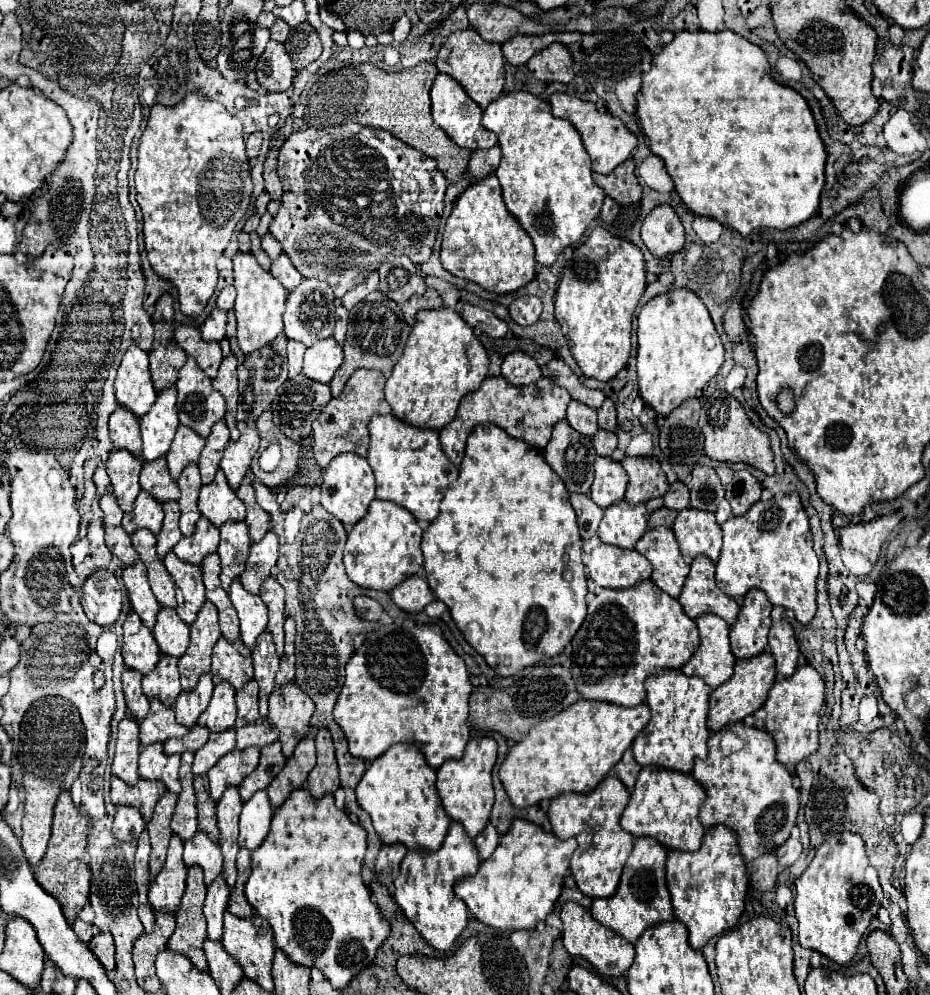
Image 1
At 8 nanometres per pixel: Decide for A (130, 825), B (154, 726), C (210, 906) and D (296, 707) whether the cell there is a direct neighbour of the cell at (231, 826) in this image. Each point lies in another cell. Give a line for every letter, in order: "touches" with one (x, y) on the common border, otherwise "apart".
A: apart
B: apart
C: touches (226, 882)
D: apart

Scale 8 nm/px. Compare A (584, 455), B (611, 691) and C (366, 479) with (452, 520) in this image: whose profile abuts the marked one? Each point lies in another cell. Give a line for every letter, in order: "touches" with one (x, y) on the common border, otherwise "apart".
A: touches (555, 472)
B: touches (583, 619)
C: apart

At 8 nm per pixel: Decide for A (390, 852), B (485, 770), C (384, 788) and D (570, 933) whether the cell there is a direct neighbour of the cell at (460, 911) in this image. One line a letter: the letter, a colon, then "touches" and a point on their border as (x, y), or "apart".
A: touches (399, 869)
B: touches (463, 828)
C: touches (434, 850)
D: apart

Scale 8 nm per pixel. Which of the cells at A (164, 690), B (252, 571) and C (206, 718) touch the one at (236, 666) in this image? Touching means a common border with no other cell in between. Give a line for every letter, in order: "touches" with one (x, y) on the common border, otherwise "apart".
A: apart
B: apart
C: touches (227, 682)

